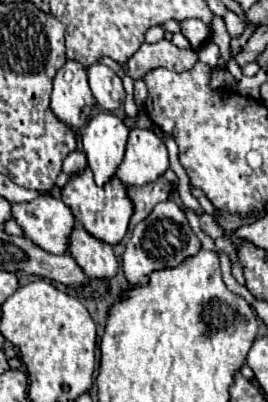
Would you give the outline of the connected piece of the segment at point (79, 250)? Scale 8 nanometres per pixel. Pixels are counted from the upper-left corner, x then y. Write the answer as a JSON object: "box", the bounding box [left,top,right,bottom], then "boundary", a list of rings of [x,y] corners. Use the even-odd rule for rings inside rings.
{"box":[68,223,118,279],"boundary":[[[80,223],[74,225],[68,237],[68,253],[74,257],[88,279],[114,277],[118,271],[118,261],[112,247],[86,233]]]}

